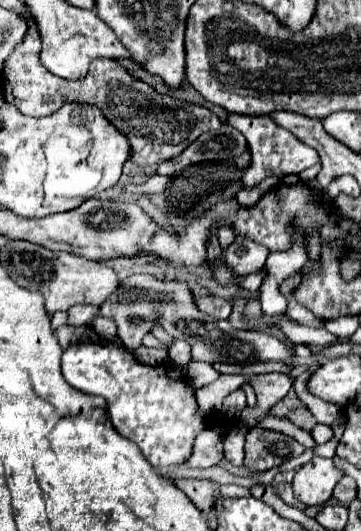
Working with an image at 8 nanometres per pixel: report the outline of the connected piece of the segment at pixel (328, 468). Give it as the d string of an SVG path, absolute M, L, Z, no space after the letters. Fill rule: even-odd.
M315 455L295 473L295 497L305 505L323 505L331 499L333 487L343 475L345 473L333 465L333 459L323 459Z

